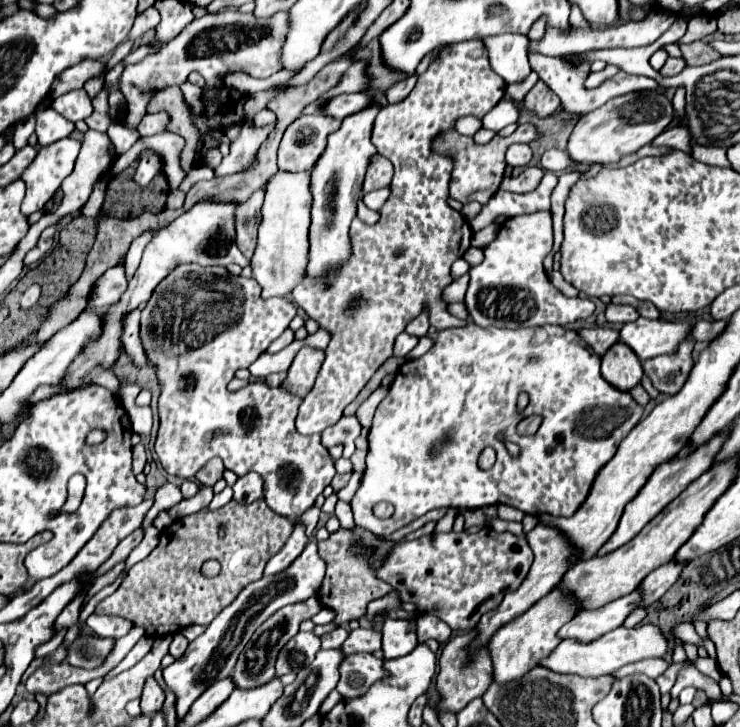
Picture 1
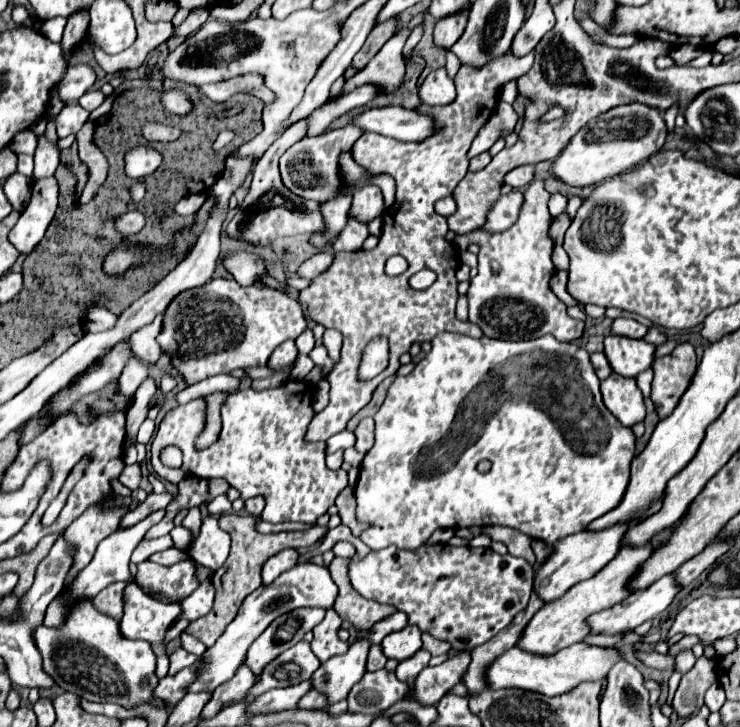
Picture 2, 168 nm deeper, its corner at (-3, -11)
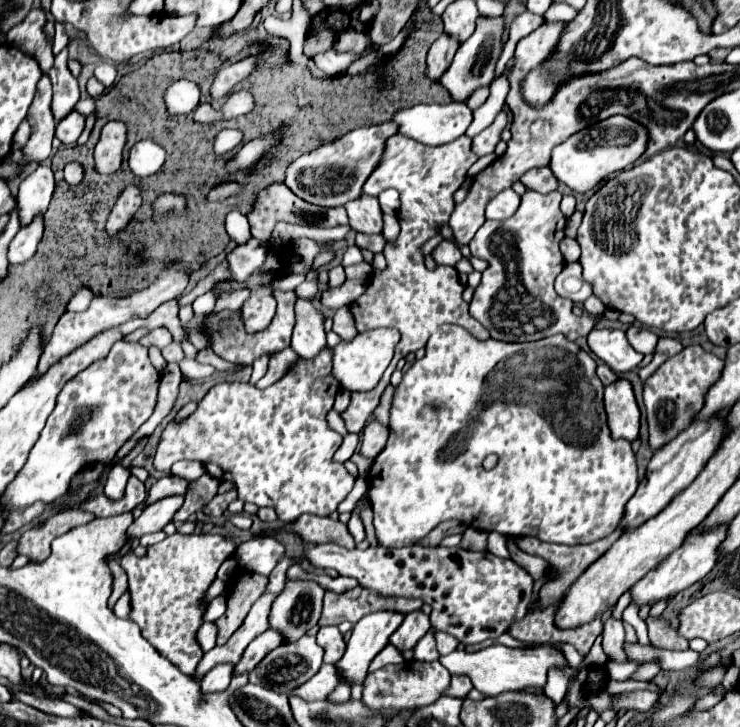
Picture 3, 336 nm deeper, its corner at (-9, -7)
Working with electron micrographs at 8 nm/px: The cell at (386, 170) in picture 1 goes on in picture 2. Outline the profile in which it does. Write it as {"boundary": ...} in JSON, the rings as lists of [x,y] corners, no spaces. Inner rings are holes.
{"boundary":[[[367,184],[365,188],[357,188],[353,192],[353,202],[349,210],[349,218],[369,224],[373,218],[381,216],[385,204],[383,204],[383,194],[375,184]]]}

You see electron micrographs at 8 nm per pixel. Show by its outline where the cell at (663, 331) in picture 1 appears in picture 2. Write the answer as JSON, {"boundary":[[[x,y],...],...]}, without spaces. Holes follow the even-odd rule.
{"boundary":[[[605,336],[603,352],[619,376],[635,378],[639,372],[647,370],[653,362],[655,346],[645,340],[631,340],[625,336]]]}

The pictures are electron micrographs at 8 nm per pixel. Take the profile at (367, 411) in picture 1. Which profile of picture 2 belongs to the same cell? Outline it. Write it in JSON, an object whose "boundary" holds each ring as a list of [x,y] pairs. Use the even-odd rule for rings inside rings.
{"boundary":[[[363,418],[355,430],[357,442],[355,442],[355,450],[361,454],[367,454],[373,448],[373,430],[375,430],[375,422],[373,418]]]}

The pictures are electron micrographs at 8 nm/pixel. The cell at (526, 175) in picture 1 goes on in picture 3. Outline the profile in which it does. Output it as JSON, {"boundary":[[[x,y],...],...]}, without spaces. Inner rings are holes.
{"boundary":[[[507,188],[507,190],[499,192],[499,194],[487,204],[485,216],[487,216],[489,220],[505,220],[505,218],[509,218],[509,216],[513,216],[513,214],[517,212],[519,202],[521,202],[519,194],[513,192],[511,188]]]}

